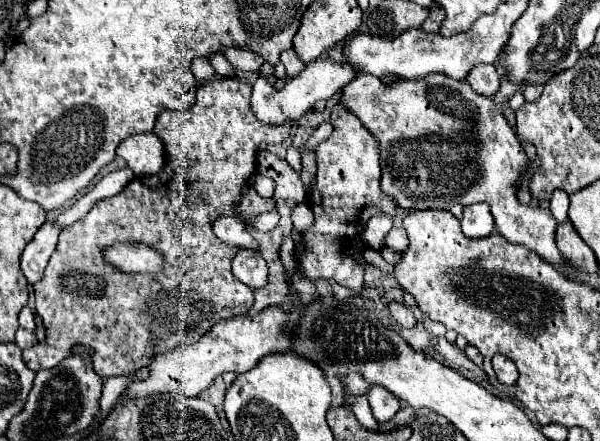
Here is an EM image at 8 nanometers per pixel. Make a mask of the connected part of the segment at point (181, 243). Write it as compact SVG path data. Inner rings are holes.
M214 78L214 82L206 82L198 88L198 96L196 96L196 104L186 110L186 112L160 112L156 118L156 132L160 132L160 140L164 142L164 154L166 154L166 162L160 170L160 174L152 174L152 176L136 176L132 182L128 182L124 186L122 192L118 192L116 196L98 200L92 210L78 222L66 226L60 232L58 244L54 254L48 260L48 266L44 270L44 276L40 282L36 282L34 288L34 296L36 296L36 310L42 310L42 320L46 326L46 340L42 344L34 344L32 348L22 350L22 358L26 362L26 366L34 372L38 370L46 370L46 368L54 368L56 364L60 364L64 358L72 356L72 350L76 346L82 346L86 352L90 352L92 358L92 366L94 372L100 378L110 378L110 376L122 376L122 374L132 374L134 370L148 366L148 362L152 358L156 358L156 354L164 354L168 350L176 350L176 348L184 348L192 342L196 342L196 338L204 336L216 322L238 316L238 314L246 314L252 306L252 290L248 286L244 286L240 280L236 280L232 276L232 258L236 256L238 248L236 246L228 246L222 240L216 238L216 234L212 232L212 222L218 216L236 216L236 206L242 198L242 188L250 184L250 176L256 172L256 152L258 146L262 142L266 144L280 144L284 140L288 140L290 136L290 128L292 124L288 122L288 126L264 126L264 122L260 122L254 114L252 114L252 106L250 106L250 94L252 94L252 84L244 82L240 78ZM116 242L128 242L128 244L146 244L146 246L154 246L156 252L162 254L164 258L164 266L160 270L160 274L124 274L122 270L116 270L112 266L108 266L108 262L104 262L102 252L116 244Z

